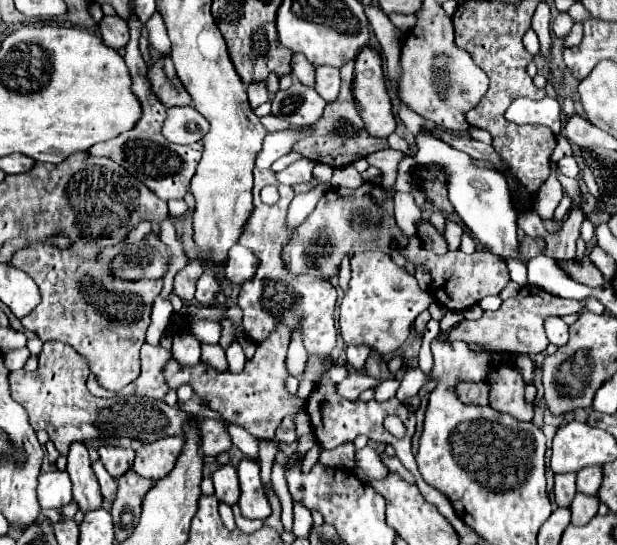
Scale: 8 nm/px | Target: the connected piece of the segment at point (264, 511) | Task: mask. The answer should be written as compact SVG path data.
M244 457L238 463L238 479L240 479L240 511L246 519L266 519L270 515L270 505L264 495L260 483L260 463Z

